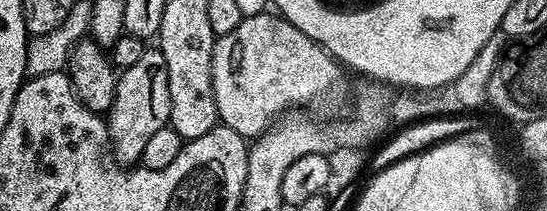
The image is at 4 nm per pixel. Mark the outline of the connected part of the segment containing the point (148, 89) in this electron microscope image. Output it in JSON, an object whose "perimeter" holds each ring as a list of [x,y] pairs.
{"perimeter":[[[158,47],[148,48],[133,63],[133,67],[122,70],[115,83],[115,98],[106,114],[109,149],[116,161],[124,166],[142,158],[147,140],[161,127],[169,124],[171,108],[169,107],[169,75],[165,67],[165,55],[161,55]]]}

